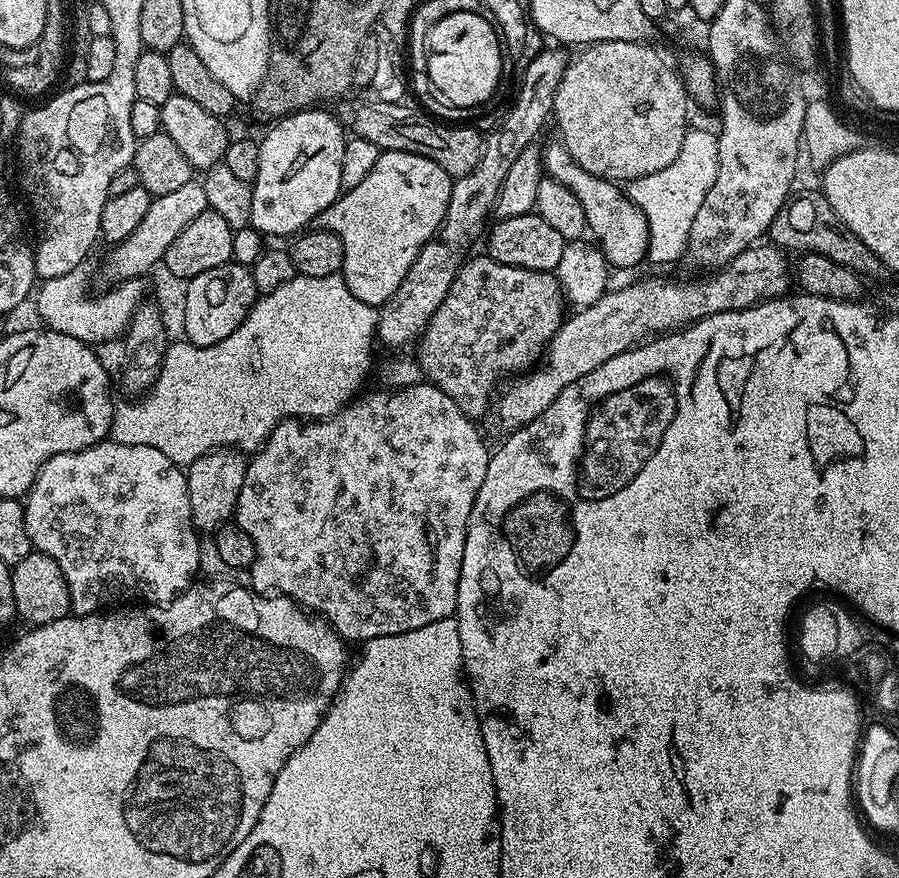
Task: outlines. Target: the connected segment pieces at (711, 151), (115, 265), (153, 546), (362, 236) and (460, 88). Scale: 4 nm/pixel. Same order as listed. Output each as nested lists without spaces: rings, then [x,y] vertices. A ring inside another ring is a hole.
[[[689,127],[682,138],[682,150],[678,150],[674,162],[670,166],[662,166],[662,170],[654,170],[654,174],[639,176],[637,180],[627,181],[626,191],[628,196],[646,214],[646,222],[650,230],[648,239],[647,259],[653,260],[656,264],[672,264],[679,256],[683,257],[688,251],[688,239],[690,228],[694,226],[694,214],[702,206],[702,198],[714,186],[714,178],[718,178],[718,142],[715,131],[707,132],[704,128]]]
[[[195,179],[186,182],[186,186],[181,186],[179,190],[173,190],[170,194],[162,194],[153,199],[150,210],[146,210],[146,218],[142,218],[142,226],[130,234],[130,238],[121,240],[119,244],[111,249],[108,261],[104,264],[104,272],[108,276],[113,276],[113,281],[121,282],[132,280],[136,277],[147,277],[147,272],[152,267],[159,265],[164,259],[166,250],[170,250],[170,242],[198,218],[198,214],[209,211],[206,202],[206,190],[203,183]]]
[[[108,438],[77,452],[54,454],[44,463],[42,470],[38,470],[32,489],[29,490],[27,496],[23,497],[22,503],[26,518],[26,534],[32,539],[32,547],[35,551],[54,558],[54,562],[58,562],[58,566],[66,578],[66,586],[70,590],[72,612],[77,616],[91,616],[93,612],[102,612],[113,606],[123,605],[125,602],[139,602],[144,606],[163,606],[176,596],[183,594],[187,588],[191,588],[197,579],[196,571],[200,568],[199,538],[201,539],[201,537],[198,535],[196,527],[192,525],[188,477],[181,465],[170,462],[170,458],[166,458],[166,454],[162,454],[162,450],[154,450],[154,446],[118,444],[115,440]]]
[[[384,150],[381,151],[378,162],[374,162],[374,170],[370,170],[370,174],[366,174],[366,178],[358,182],[358,186],[347,189],[336,203],[328,207],[326,224],[331,231],[338,234],[344,247],[345,261],[357,260],[358,263],[364,264],[364,288],[352,288],[354,298],[358,298],[358,302],[379,306],[387,302],[394,290],[398,290],[398,282],[402,282],[402,278],[406,278],[406,270],[414,266],[418,250],[422,250],[422,246],[429,244],[439,233],[446,206],[450,202],[452,182],[453,177],[448,176],[438,162],[422,154]]]
[[[455,12],[428,35],[426,71],[454,107],[478,107],[496,92],[506,69],[500,57],[500,37],[489,17],[478,12]]]

